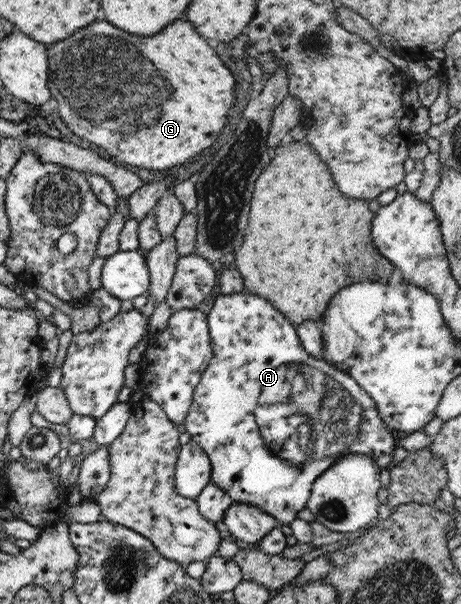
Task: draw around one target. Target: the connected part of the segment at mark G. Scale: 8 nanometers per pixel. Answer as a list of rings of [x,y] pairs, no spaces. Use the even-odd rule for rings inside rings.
[[[97,20],[87,24],[85,28],[73,32],[71,36],[63,38],[63,40],[53,41],[46,45],[47,52],[47,88],[49,89],[52,100],[56,103],[57,115],[63,120],[65,126],[71,132],[86,141],[93,142],[97,146],[101,146],[107,151],[109,156],[116,158],[123,166],[136,170],[136,168],[147,168],[147,170],[167,170],[183,164],[187,160],[192,159],[199,154],[204,148],[207,148],[215,141],[226,123],[227,110],[233,104],[234,80],[233,74],[223,65],[215,51],[207,46],[204,38],[201,38],[195,28],[189,22],[181,22],[181,20],[173,20],[173,24],[169,24],[167,28],[163,28],[161,32],[157,32],[155,36],[131,36],[127,32],[121,32],[119,28]],[[113,76],[123,76],[121,80],[113,78]]]

